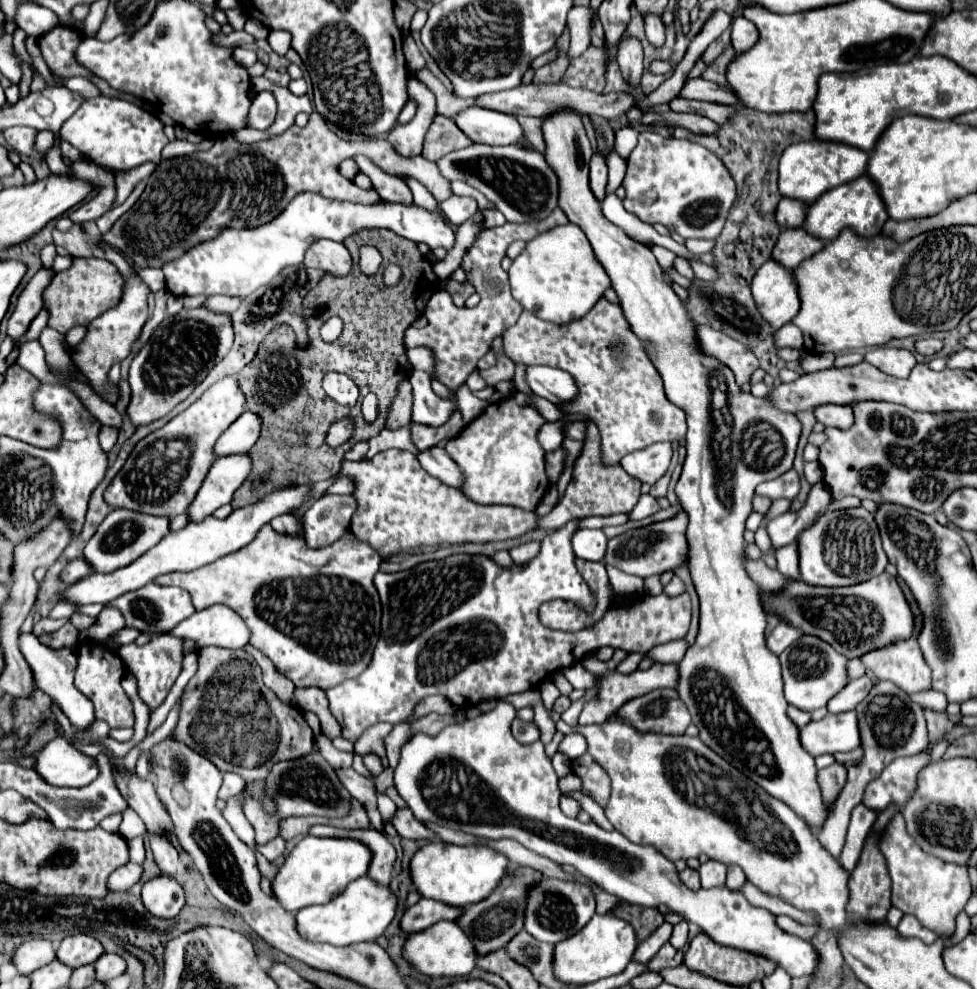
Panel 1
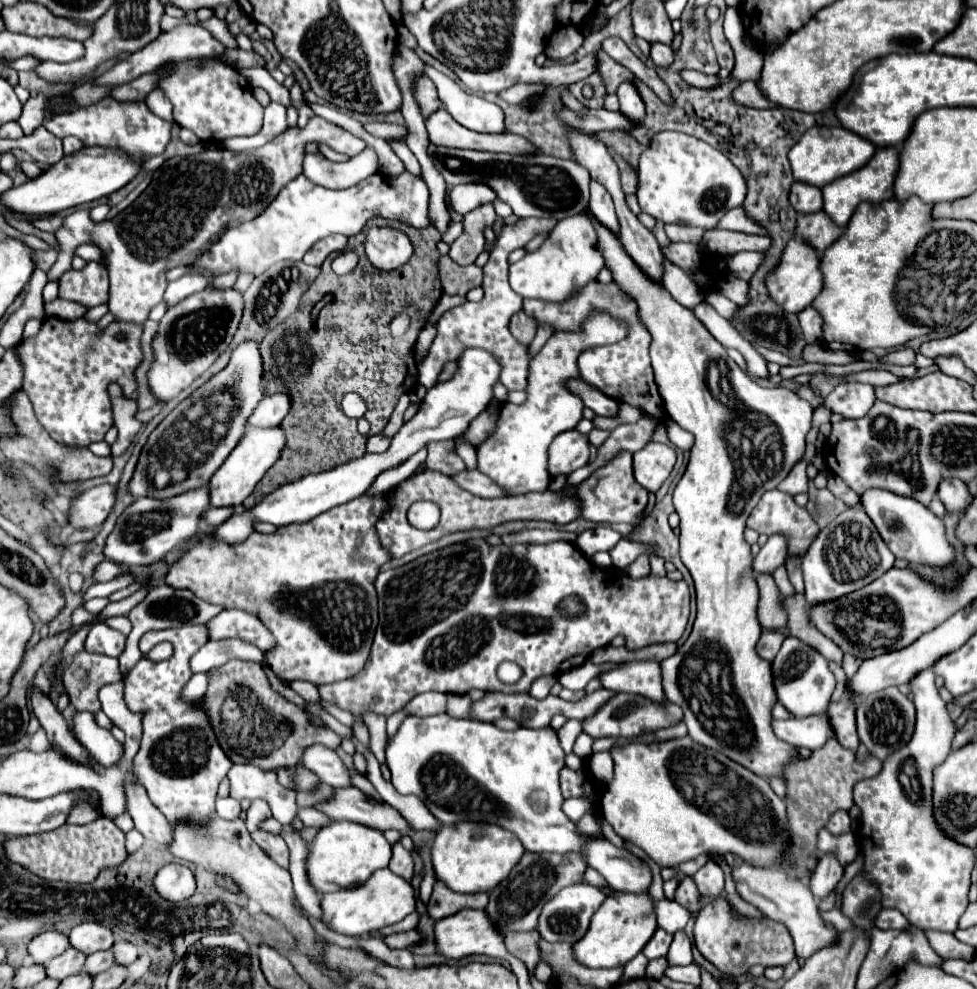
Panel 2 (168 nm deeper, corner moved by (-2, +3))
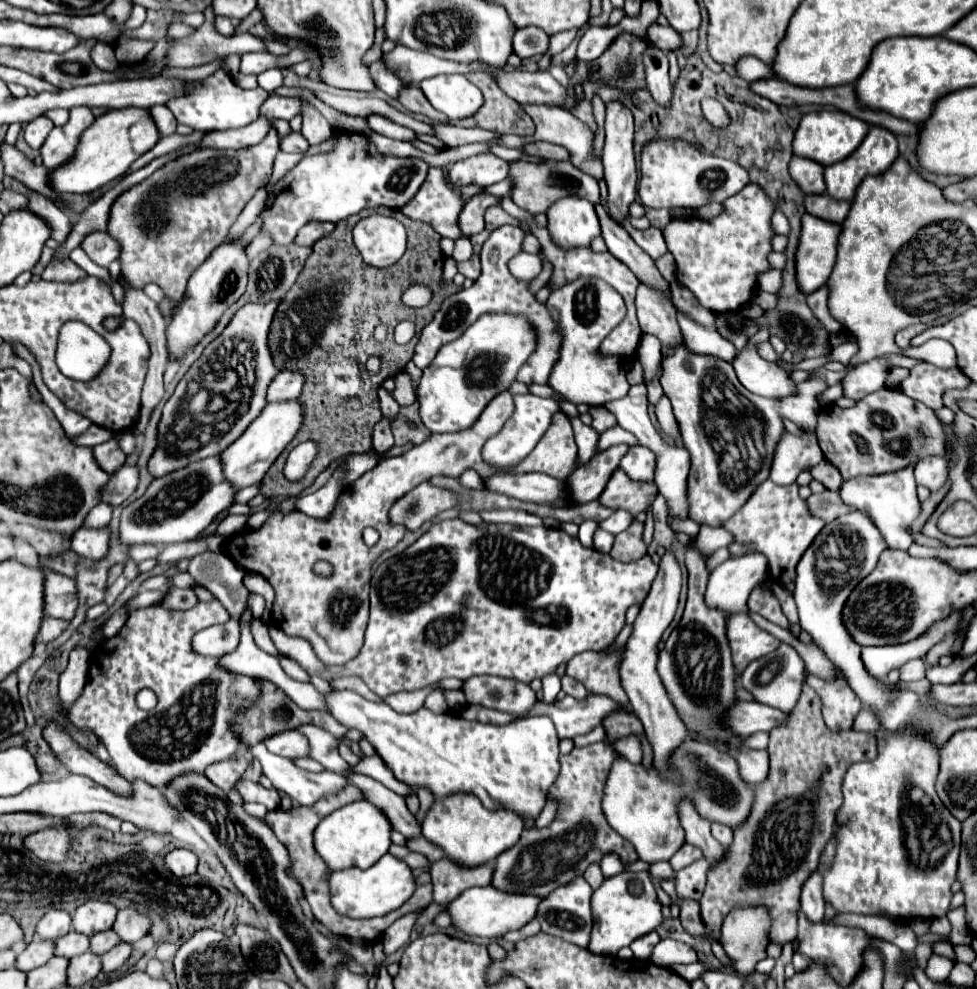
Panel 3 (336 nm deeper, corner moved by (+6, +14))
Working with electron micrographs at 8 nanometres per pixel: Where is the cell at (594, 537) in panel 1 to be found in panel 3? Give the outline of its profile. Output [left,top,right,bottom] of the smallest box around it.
[600,509,634,535]

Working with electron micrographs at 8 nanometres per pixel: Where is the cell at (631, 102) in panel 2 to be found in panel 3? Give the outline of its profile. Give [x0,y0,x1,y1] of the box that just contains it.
[602,101,636,225]

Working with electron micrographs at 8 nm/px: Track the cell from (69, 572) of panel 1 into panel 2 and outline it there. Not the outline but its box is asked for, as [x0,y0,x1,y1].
[92,560,126,582]

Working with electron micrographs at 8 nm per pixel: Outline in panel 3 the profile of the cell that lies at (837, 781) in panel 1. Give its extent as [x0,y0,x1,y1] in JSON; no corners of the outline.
[702,683,878,945]

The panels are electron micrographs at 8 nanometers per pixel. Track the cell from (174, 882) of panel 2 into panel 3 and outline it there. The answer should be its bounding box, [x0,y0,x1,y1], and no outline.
[166,849,198,877]

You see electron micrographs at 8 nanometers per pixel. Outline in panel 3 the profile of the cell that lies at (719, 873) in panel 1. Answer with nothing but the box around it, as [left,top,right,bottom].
[676,859,710,901]

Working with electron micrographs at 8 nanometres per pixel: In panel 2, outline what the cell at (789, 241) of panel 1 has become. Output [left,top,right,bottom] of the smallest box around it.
[794,212,842,252]

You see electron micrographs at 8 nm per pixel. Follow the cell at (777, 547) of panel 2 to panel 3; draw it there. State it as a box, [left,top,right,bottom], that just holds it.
[704,553,766,613]

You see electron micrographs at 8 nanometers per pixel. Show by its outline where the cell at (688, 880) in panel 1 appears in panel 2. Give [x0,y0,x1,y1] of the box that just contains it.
[676,876,700,916]

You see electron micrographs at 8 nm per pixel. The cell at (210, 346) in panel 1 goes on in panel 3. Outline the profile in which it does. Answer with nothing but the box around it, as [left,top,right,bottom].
[166,237,250,357]

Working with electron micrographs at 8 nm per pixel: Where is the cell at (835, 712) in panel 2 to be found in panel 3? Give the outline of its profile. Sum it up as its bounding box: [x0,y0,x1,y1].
[806,673,862,731]

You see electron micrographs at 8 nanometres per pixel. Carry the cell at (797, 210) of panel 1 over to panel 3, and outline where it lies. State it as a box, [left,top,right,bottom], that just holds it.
[790,155,824,195]

